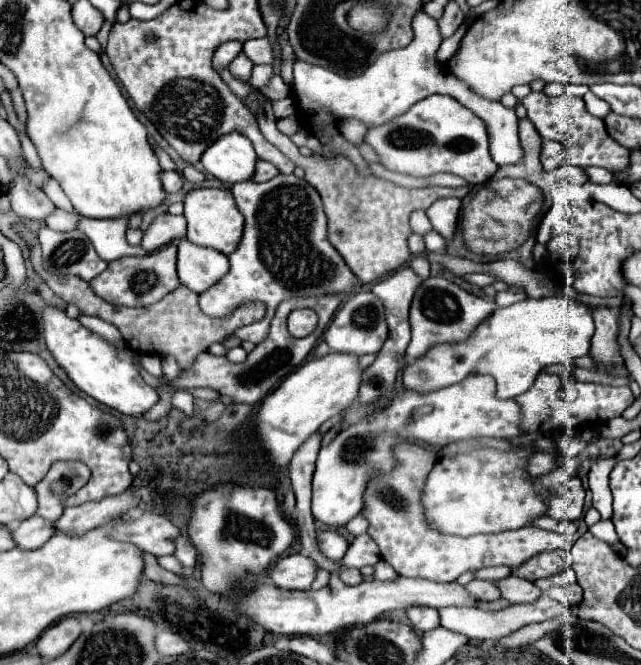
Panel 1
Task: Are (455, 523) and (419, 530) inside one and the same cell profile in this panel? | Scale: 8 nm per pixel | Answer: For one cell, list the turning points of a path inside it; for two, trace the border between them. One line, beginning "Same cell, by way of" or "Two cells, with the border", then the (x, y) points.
Two cells, with the border (423, 490), (420, 500), (424, 509), (425, 519), (435, 531), (445, 535), (458, 535), (459, 537), (494, 533)

